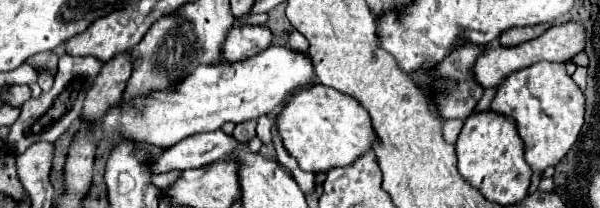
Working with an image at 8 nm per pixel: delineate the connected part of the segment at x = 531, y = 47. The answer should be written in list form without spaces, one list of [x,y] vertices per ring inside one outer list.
[[[564,22],[560,26],[550,26],[542,36],[530,40],[530,42],[524,42],[524,44],[518,44],[518,46],[500,46],[496,44],[494,48],[488,46],[486,52],[482,52],[478,56],[478,62],[476,68],[474,68],[474,74],[476,74],[476,80],[478,84],[482,84],[484,88],[494,88],[496,84],[500,84],[508,74],[516,72],[516,70],[522,70],[522,68],[528,68],[540,60],[548,60],[548,62],[568,62],[574,54],[582,52],[584,50],[584,28],[576,22]]]

